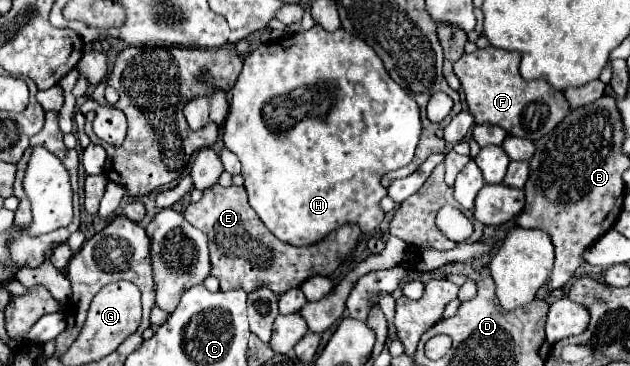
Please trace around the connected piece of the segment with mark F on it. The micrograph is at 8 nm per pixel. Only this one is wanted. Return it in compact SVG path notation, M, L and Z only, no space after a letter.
M496 47L478 49L472 55L462 55L456 65L454 73L460 79L466 103L470 113L474 115L476 123L492 123L508 131L508 135L524 137L536 141L552 131L570 111L570 105L560 89L554 89L544 79L522 79L520 67L520 53L518 51L504 51Z

